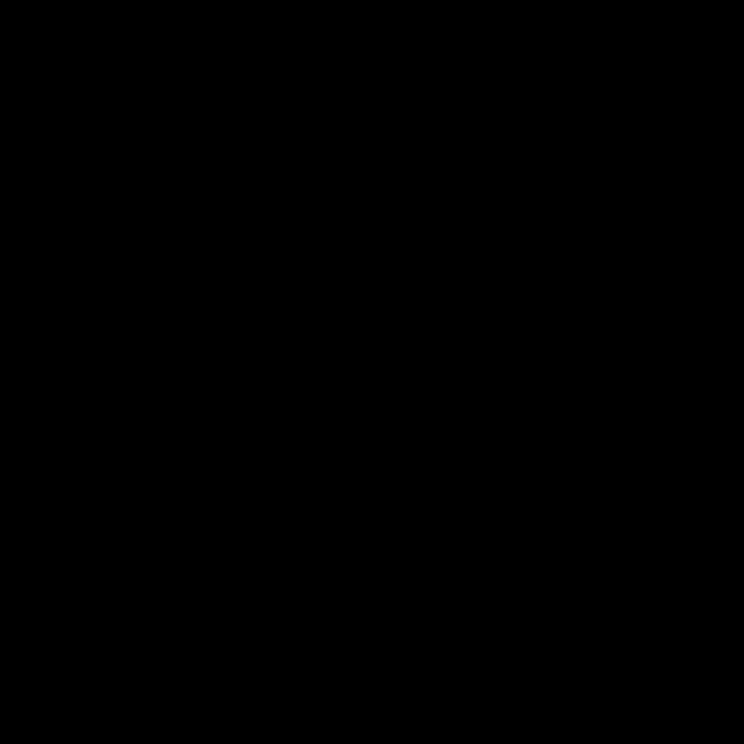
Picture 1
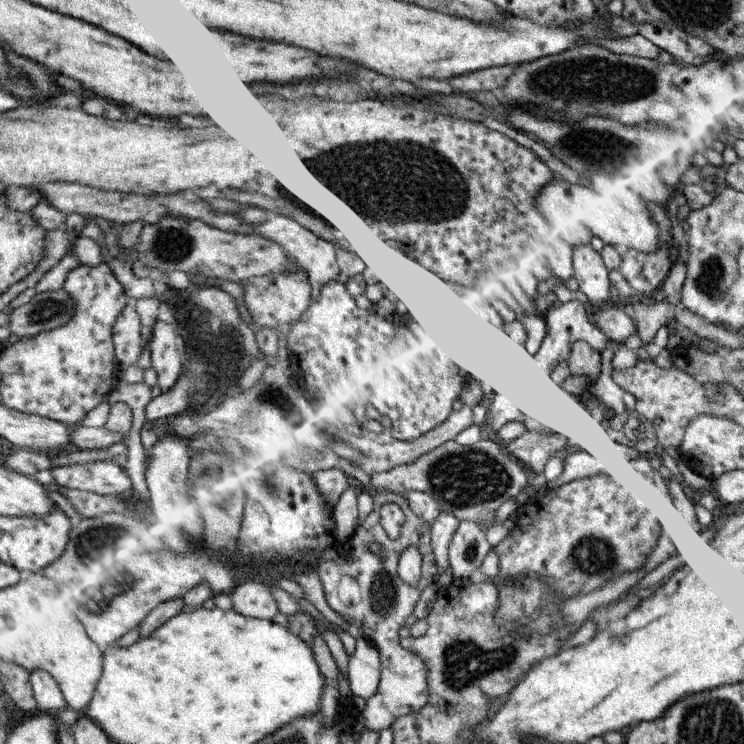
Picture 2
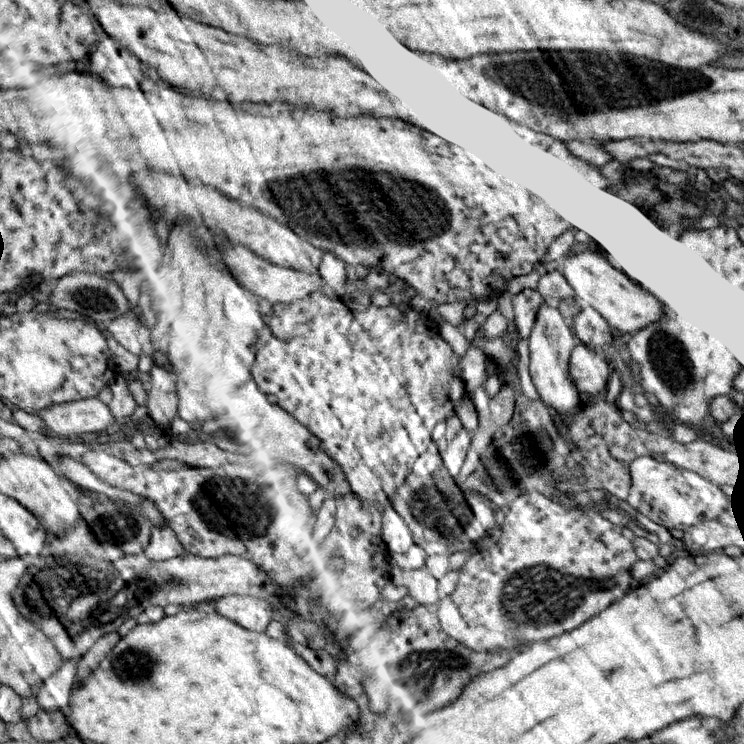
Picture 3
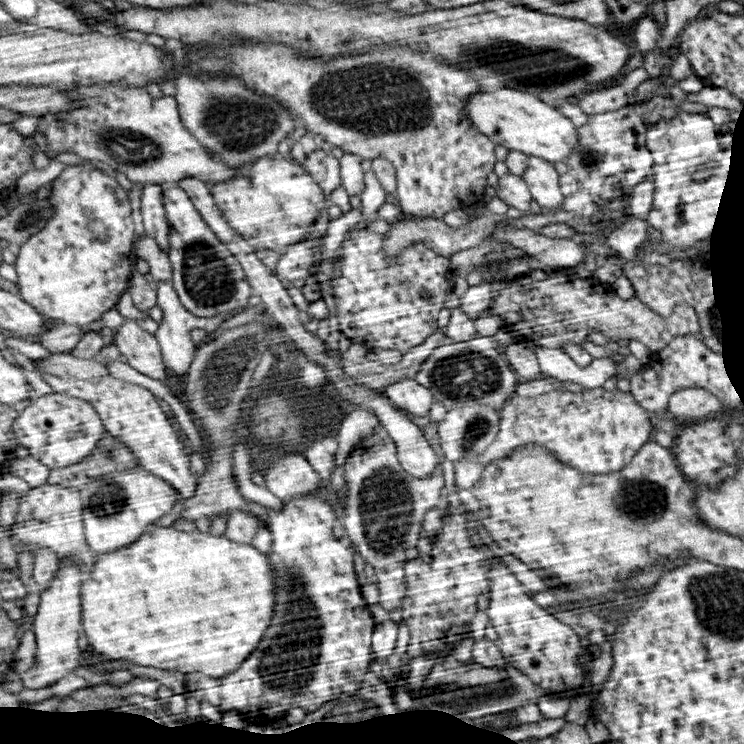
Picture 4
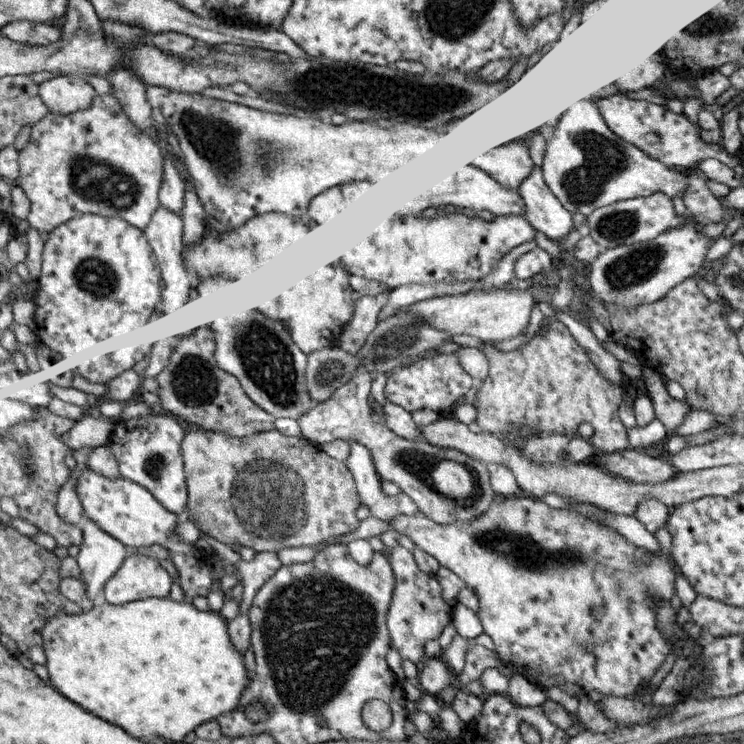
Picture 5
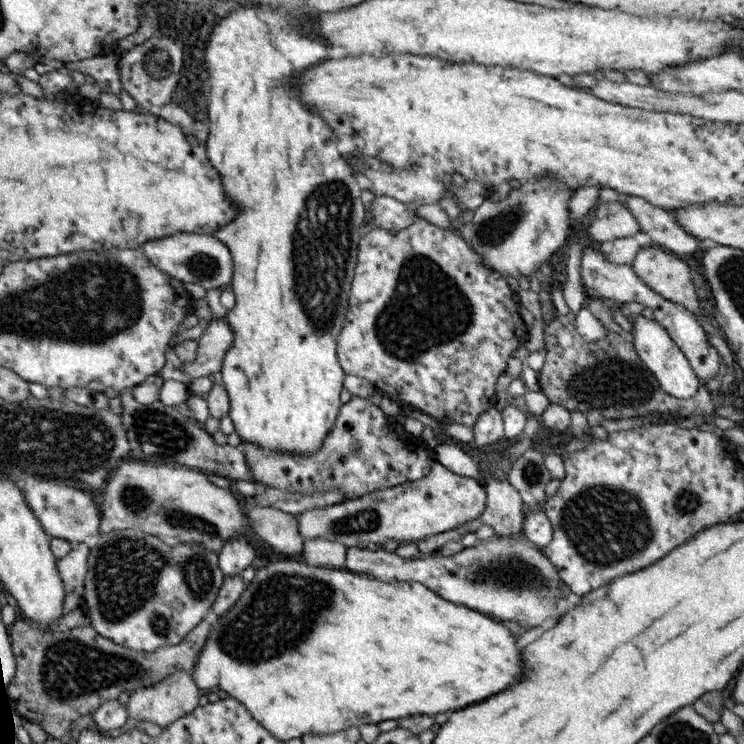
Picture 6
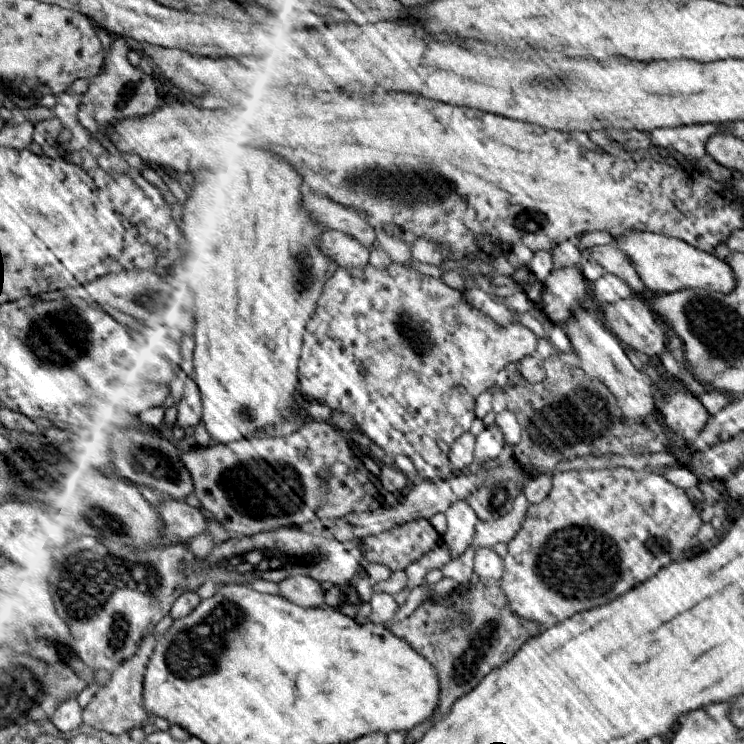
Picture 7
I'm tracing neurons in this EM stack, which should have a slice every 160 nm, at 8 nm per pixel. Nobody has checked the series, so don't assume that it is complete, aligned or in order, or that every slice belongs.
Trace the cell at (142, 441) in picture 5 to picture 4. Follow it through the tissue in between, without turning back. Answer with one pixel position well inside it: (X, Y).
(130, 413)

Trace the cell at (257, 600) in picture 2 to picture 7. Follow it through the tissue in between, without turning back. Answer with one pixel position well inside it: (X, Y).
(302, 591)

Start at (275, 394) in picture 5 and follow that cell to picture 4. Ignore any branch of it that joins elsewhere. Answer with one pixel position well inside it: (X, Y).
(206, 276)

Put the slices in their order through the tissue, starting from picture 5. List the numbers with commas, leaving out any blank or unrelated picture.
5, 4, 2, 3, 7, 6

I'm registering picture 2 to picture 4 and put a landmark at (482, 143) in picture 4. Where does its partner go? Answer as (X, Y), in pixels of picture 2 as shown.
(509, 218)

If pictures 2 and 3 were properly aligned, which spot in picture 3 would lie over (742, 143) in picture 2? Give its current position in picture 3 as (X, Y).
(736, 167)

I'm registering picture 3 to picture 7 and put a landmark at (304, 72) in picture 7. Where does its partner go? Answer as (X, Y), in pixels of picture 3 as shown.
(294, 87)

